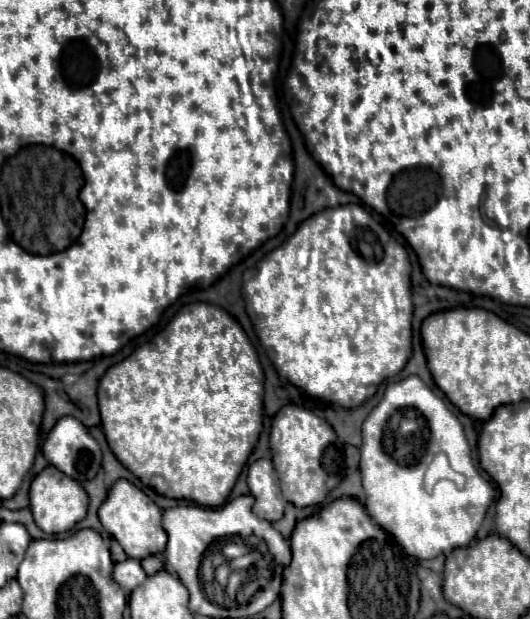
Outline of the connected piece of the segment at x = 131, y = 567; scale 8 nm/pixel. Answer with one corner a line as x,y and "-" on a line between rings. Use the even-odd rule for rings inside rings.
126,559
126,561
114,565
114,579
116,579
116,583
120,583
120,587
124,591
132,591
140,583
144,583
146,573
138,559

